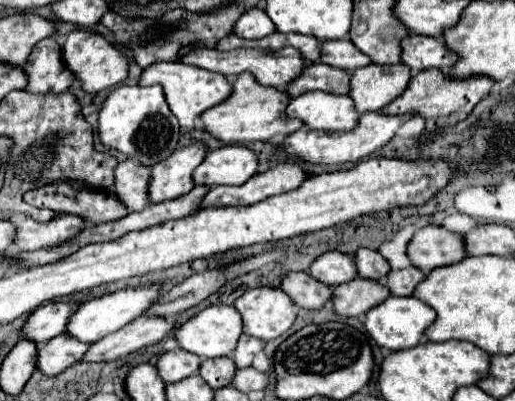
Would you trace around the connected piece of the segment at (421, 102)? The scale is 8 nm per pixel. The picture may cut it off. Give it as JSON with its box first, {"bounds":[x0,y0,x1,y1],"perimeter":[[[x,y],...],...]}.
{"bounds":[387,70,493,132],"perimeter":[[[423,70],[411,78],[411,84],[403,92],[403,96],[395,98],[391,106],[387,106],[387,114],[405,114],[405,112],[415,112],[421,114],[427,120],[427,130],[433,132],[443,126],[457,124],[465,120],[471,110],[475,108],[477,102],[481,102],[493,88],[493,80],[487,76],[469,76],[463,80],[455,80],[441,70]]]}

